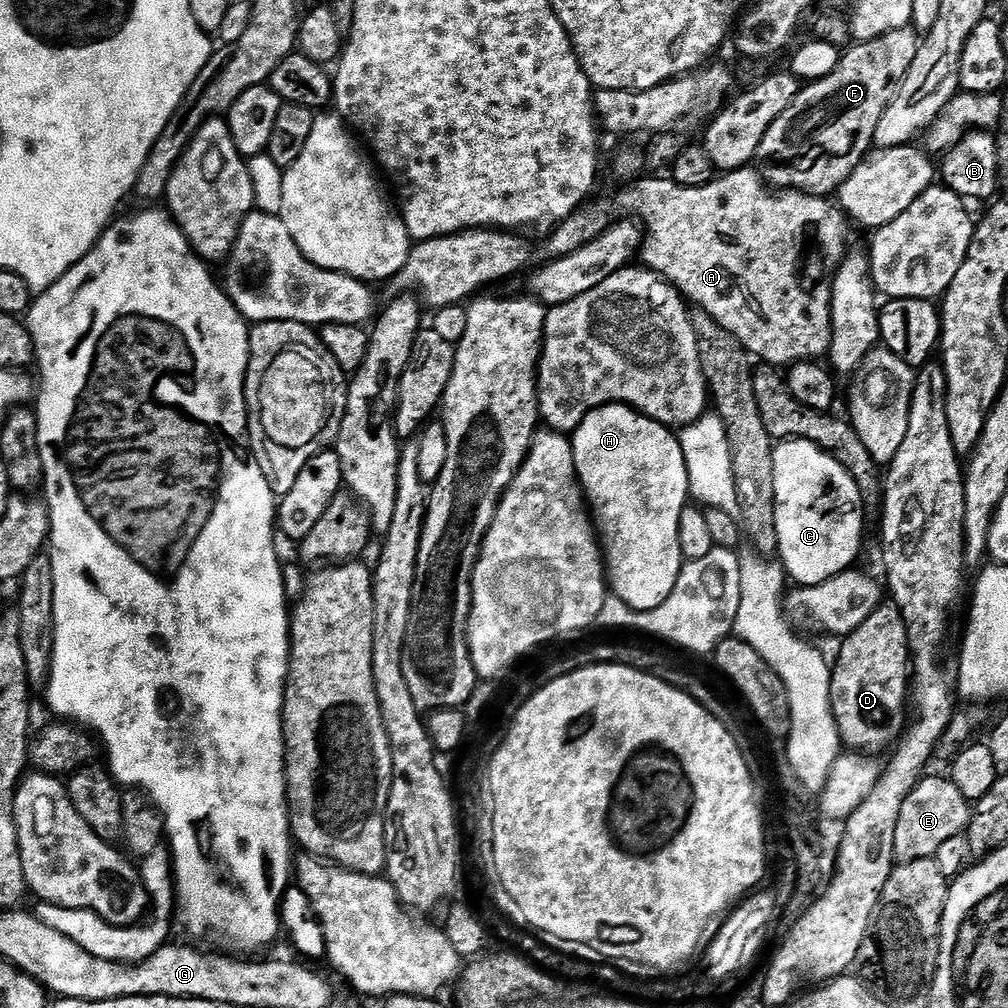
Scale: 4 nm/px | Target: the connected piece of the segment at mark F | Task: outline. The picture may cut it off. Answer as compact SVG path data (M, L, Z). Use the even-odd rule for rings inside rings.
M915 28L894 30L874 38L872 41L853 43L849 52L841 55L838 66L826 78L813 80L801 87L798 98L778 114L774 126L766 130L766 138L762 138L760 148L756 152L758 171L765 181L776 190L795 190L805 192L807 196L831 197L854 174L854 170L873 147L875 131L879 119L887 107L894 102L915 55L918 54L921 37Z

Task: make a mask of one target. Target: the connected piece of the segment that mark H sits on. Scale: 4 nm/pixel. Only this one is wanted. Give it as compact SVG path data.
M607 404L586 414L570 439L576 476L580 479L594 521L611 591L639 612L662 606L674 590L678 574L686 563L678 542L678 522L682 510L689 507L690 493L686 458L682 454L679 435L667 424L643 416L629 404Z

